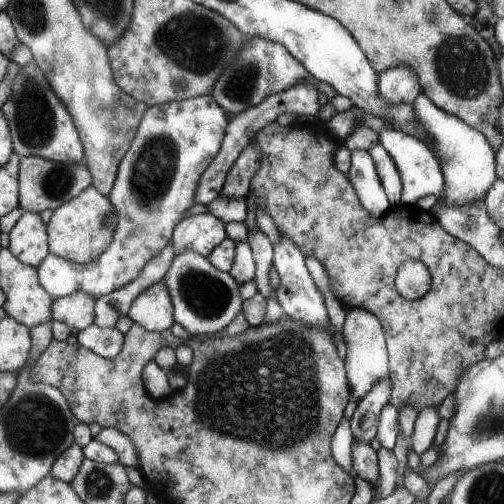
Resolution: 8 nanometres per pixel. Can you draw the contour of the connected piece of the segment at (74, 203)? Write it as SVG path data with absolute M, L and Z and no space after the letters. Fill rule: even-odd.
M92 185L75 199L54 210L52 219L47 224L50 254L74 263L92 263L111 247L118 223L115 206Z

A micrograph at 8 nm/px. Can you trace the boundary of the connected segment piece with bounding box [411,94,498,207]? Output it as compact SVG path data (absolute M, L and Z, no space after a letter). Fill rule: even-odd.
M423 94L411 106L417 120L427 131L431 152L441 165L445 186L438 200L448 207L466 207L485 201L487 191L498 179L496 151L488 140L460 118L444 113Z

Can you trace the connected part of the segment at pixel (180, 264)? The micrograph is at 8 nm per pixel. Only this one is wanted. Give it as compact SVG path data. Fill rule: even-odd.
M185 249L176 255L162 281L174 306L174 321L192 336L220 334L240 316L244 301L239 292L240 285L228 272L216 269L199 253Z

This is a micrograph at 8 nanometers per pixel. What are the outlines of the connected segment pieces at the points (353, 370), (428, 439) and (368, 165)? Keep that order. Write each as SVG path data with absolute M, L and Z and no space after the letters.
M350 309L345 317L342 333L347 345L345 370L351 397L364 398L376 382L389 375L389 355L380 320L363 309Z
M427 407L419 412L412 434L411 449L419 456L436 446L436 432L441 422L436 407Z
M363 149L352 151L351 166L346 176L350 178L359 202L372 216L384 217L394 209L388 201L370 152Z

